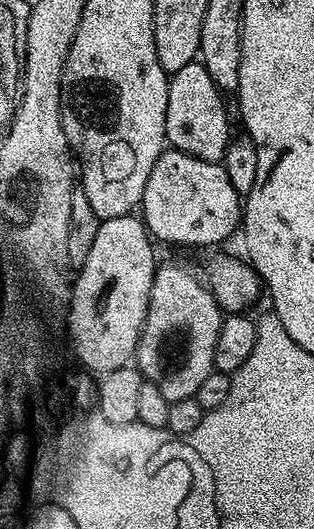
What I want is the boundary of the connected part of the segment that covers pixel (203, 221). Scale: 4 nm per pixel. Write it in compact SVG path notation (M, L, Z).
M166 150L158 158L158 162L154 162L154 170L150 172L150 178L146 182L146 190L144 191L144 199L142 201L142 219L144 225L148 227L149 233L157 241L165 240L168 244L220 244L223 240L228 240L232 235L237 235L238 229L242 224L242 195L234 188L227 171L224 169L223 163L206 162L202 158L194 158L185 152L177 152L175 150Z

